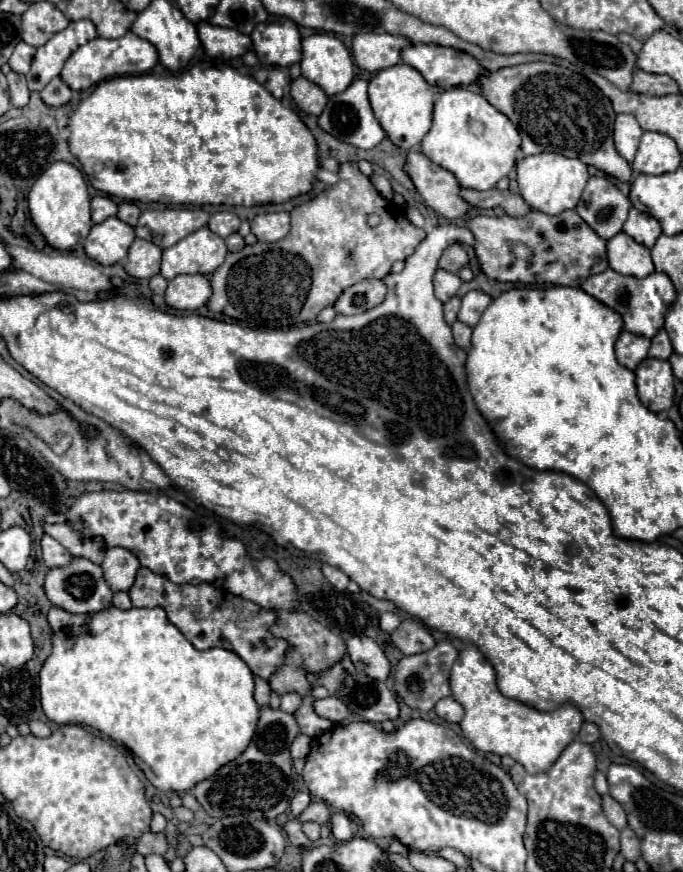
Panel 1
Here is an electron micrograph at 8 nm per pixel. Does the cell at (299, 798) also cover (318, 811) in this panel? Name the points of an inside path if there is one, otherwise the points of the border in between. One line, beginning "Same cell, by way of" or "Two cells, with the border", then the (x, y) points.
Two cells, with the border (298, 818), (310, 806), (312, 799)

